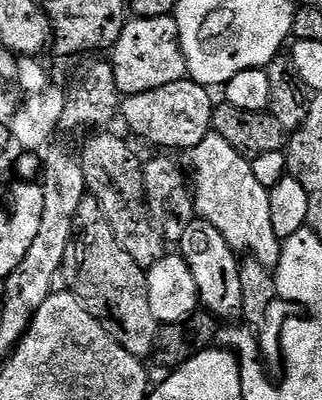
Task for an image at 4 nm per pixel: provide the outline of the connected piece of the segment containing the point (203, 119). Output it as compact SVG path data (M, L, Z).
M187 77L180 81L172 82L169 85L161 86L160 89L149 90L148 93L127 96L120 105L121 118L124 117L129 129L136 135L139 135L146 143L158 147L154 149L165 149L170 153L178 153L174 151L182 151L188 153L196 145L200 145L200 141L204 137L208 137L213 128L213 117L215 102L212 101L209 88L200 86L199 83Z

